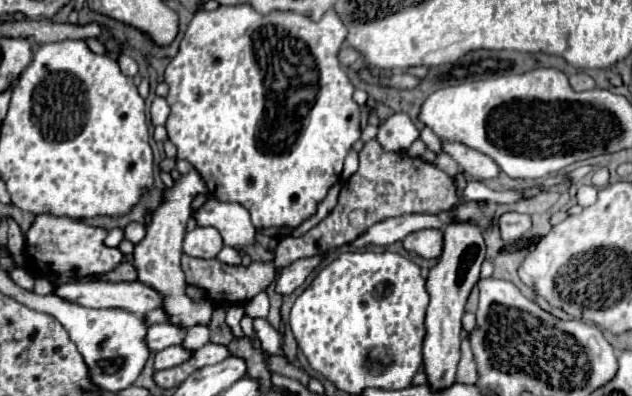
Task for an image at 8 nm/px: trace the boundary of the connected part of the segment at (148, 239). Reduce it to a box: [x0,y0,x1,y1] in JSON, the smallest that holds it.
[135,169,213,327]

